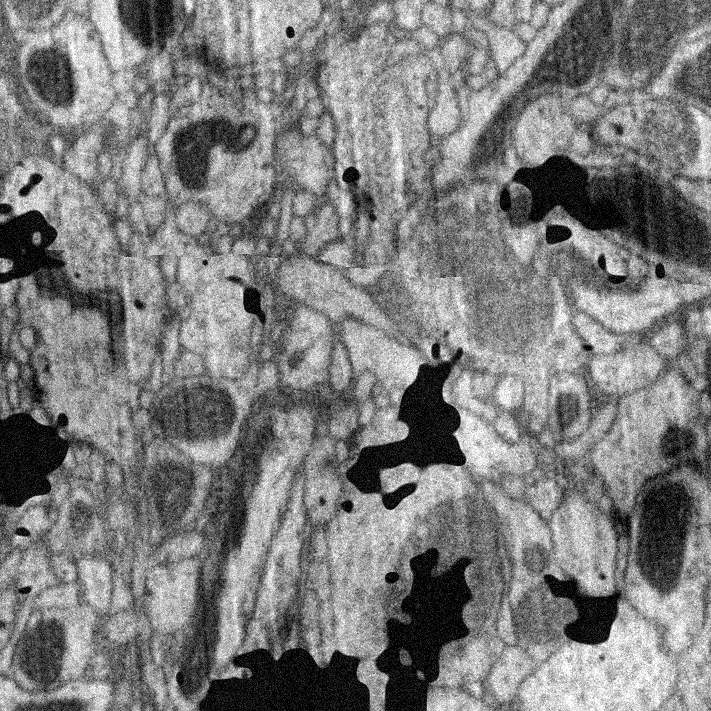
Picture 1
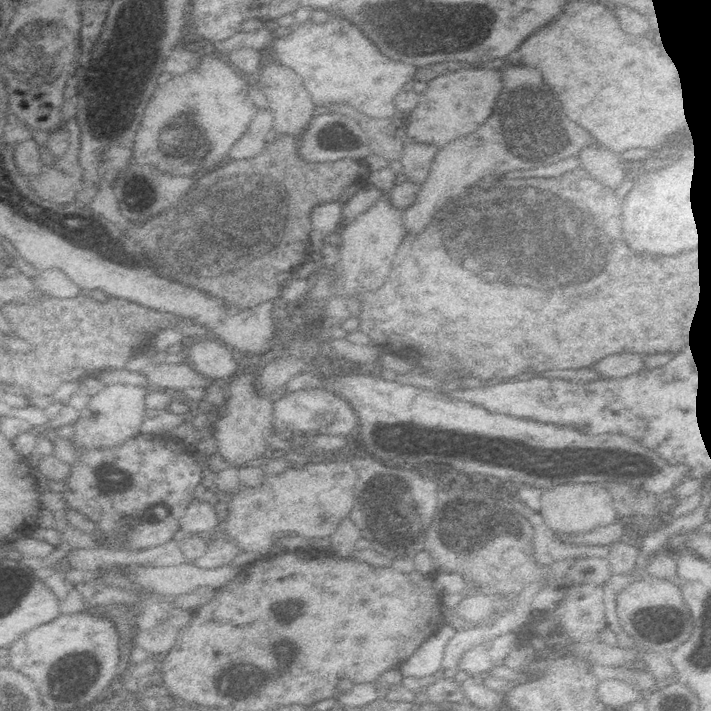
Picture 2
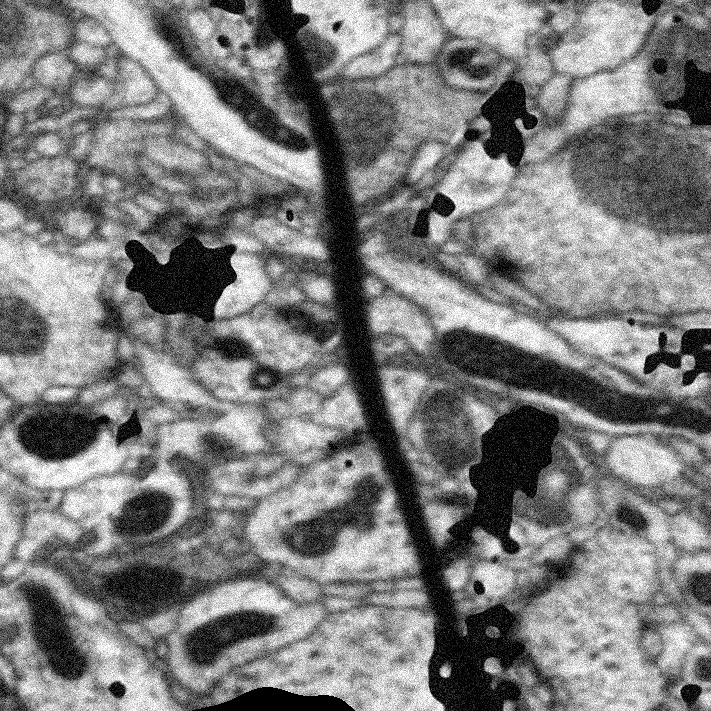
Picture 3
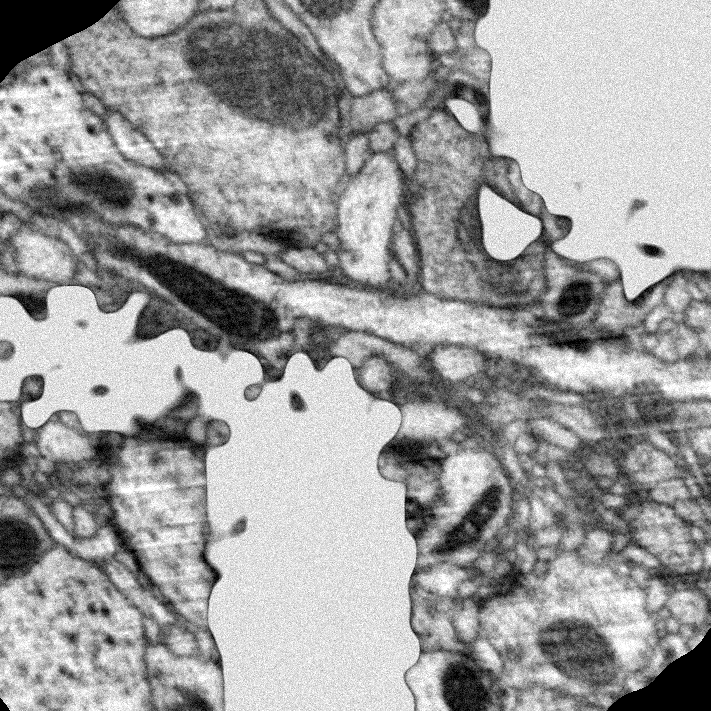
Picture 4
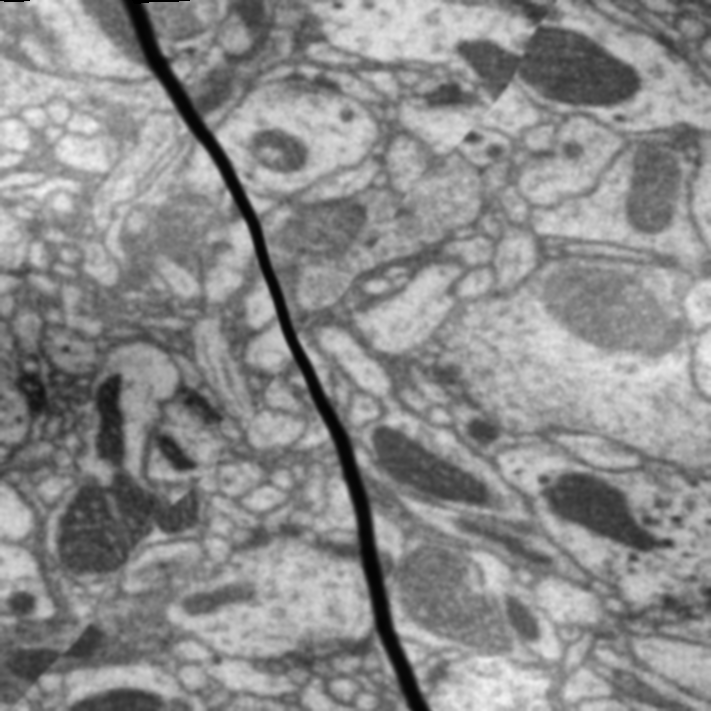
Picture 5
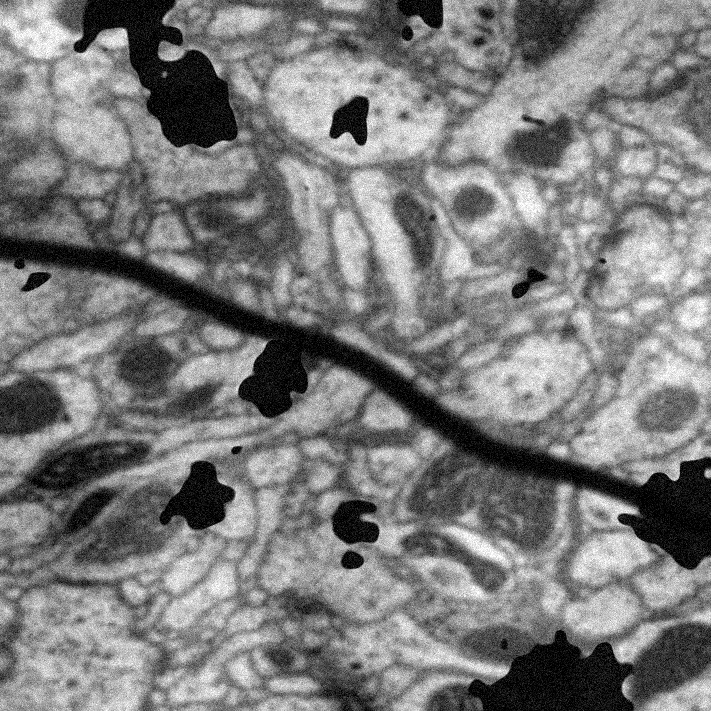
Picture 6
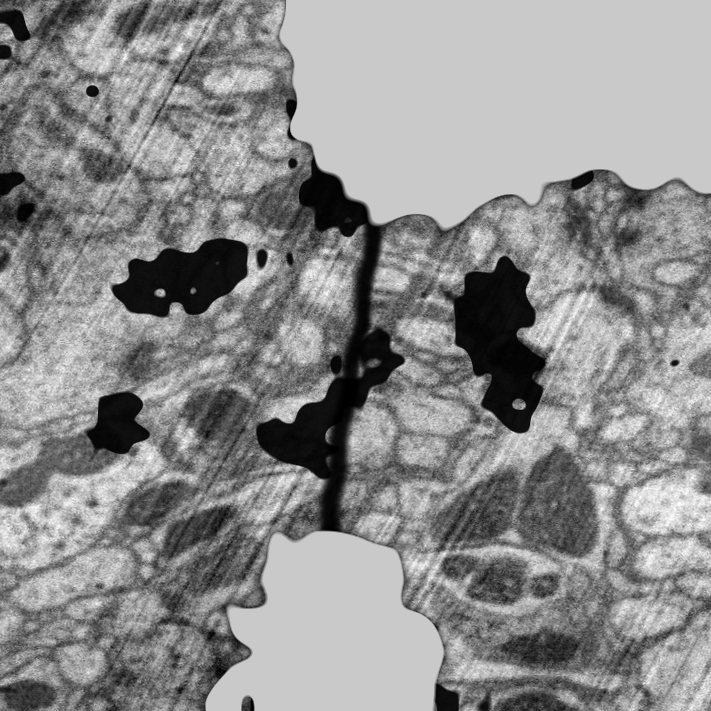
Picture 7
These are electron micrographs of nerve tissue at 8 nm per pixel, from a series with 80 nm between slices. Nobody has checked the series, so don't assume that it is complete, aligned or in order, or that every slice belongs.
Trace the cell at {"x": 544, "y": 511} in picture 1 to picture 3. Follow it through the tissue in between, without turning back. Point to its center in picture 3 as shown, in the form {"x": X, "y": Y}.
{"x": 553, "y": 97}

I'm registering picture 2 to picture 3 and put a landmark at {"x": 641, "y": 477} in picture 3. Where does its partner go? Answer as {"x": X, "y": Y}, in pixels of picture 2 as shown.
{"x": 582, "y": 528}

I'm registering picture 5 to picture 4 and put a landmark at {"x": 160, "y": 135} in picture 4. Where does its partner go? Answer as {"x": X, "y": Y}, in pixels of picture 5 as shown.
{"x": 610, "y": 427}

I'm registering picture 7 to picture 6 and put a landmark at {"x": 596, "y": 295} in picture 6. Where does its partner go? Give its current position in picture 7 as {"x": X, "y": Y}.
{"x": 629, "y": 255}

